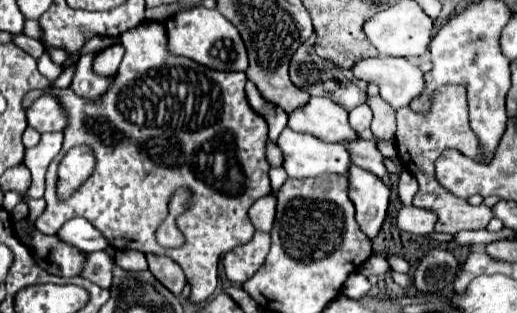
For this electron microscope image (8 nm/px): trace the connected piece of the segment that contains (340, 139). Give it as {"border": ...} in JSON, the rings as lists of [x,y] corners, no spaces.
{"border":[[[312,97],[306,107],[288,115],[288,127],[310,133],[324,143],[350,143],[360,139],[348,123],[348,111],[324,97]]]}

